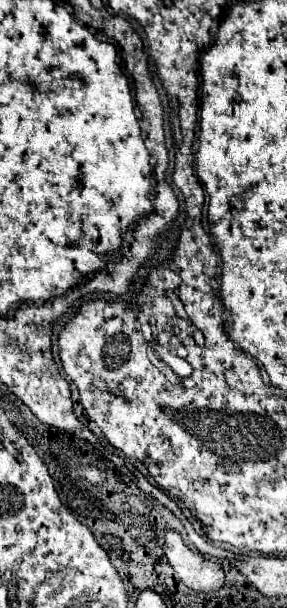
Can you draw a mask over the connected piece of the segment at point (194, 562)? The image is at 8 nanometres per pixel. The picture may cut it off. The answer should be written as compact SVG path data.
M169 530L165 534L165 556L173 566L175 574L181 578L185 586L195 592L213 592L223 586L225 572L221 564L199 556L197 552L189 550L189 546L181 540L181 534Z

